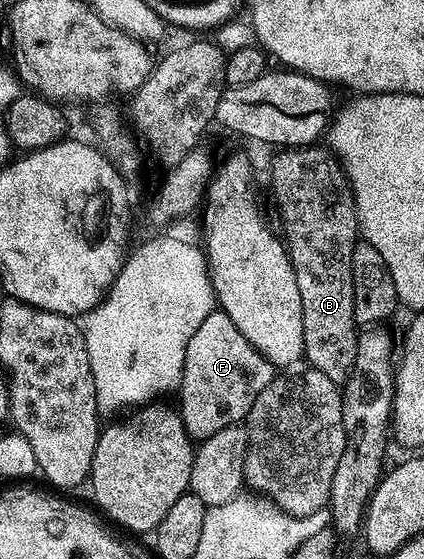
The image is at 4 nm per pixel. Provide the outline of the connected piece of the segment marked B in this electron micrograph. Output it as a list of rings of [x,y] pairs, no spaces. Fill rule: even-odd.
[[[287,147],[271,161],[271,187],[279,203],[283,219],[282,240],[291,256],[297,275],[297,291],[301,291],[303,308],[303,357],[312,369],[329,375],[336,383],[347,380],[357,353],[359,333],[353,315],[353,247],[360,240],[359,216],[355,210],[355,194],[347,182],[347,174],[339,158],[330,148]]]

